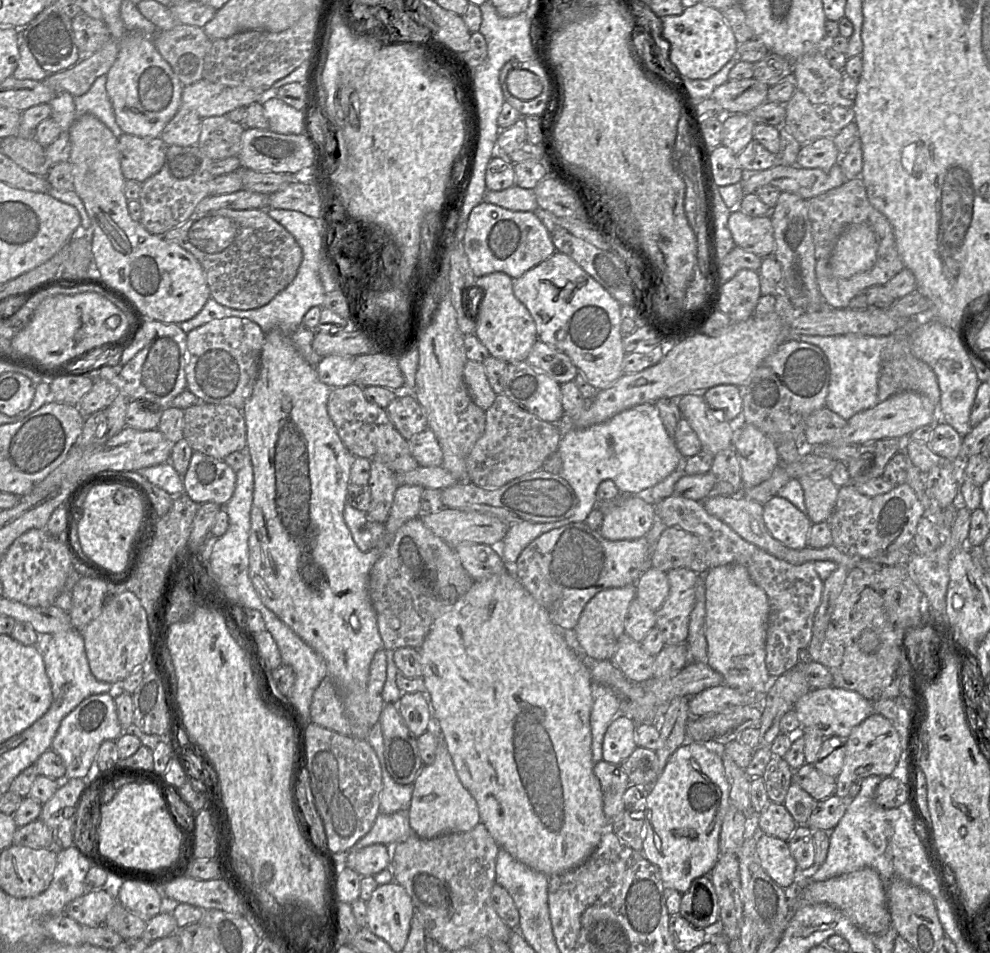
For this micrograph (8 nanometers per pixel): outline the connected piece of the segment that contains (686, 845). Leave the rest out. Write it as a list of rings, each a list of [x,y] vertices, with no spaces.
[[[686,741],[670,756],[665,765],[665,768],[659,775],[654,786],[650,790],[647,790],[645,809],[642,814],[639,814],[644,820],[642,854],[650,863],[658,867],[660,877],[665,888],[671,888],[683,894],[690,888],[693,880],[702,876],[709,876],[712,868],[714,867],[720,856],[719,835],[723,818],[729,806],[729,784],[726,780],[726,774],[722,763],[722,758],[720,757],[719,747],[712,747],[700,742]]]

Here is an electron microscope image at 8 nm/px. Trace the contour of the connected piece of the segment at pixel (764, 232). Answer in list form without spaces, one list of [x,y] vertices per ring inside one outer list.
[[[731,209],[728,227],[735,246],[762,258],[773,256],[774,231],[770,215],[750,216],[740,209]]]

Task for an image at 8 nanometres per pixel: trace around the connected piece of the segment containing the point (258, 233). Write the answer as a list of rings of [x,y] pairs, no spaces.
[[[221,208],[193,213],[187,221],[167,231],[163,237],[177,243],[199,261],[206,274],[211,298],[237,310],[252,310],[269,303],[294,280],[302,261],[302,250],[295,238],[272,219],[265,209]]]

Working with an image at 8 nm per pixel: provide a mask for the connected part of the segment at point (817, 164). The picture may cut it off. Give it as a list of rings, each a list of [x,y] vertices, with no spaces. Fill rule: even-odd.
[[[819,138],[801,146],[796,165],[802,168],[829,170],[839,162],[840,157],[831,138]]]

